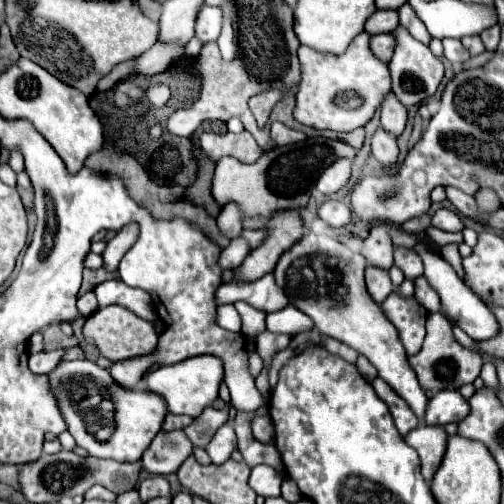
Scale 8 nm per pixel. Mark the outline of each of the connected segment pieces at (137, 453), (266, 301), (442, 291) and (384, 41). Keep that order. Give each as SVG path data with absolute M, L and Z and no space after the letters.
M72 360L50 372L50 384L68 424L68 432L80 448L88 450L88 454L96 458L138 462L160 432L166 404L154 392L118 388L108 374L106 368L100 368L90 360Z
M272 272L264 274L254 282L232 280L228 284L222 284L216 292L218 305L234 304L241 300L264 312L278 312L288 306L288 298L282 292L282 288L276 284Z
M416 246L414 250L416 250L416 252L422 256L422 260L424 260L424 276L426 276L426 280L430 282L430 286L438 290L440 300L442 300L442 306L446 308L446 316L448 316L450 320L454 320L470 338L474 338L474 340L478 340L478 342L494 338L494 336L498 334L498 320L496 320L496 316L490 312L490 308L486 308L486 304L482 304L482 302L478 300L478 296L474 296L474 294L468 292L466 284L458 278L458 274L454 272L454 268L452 268L440 254L428 252L428 250L420 248L420 246Z
M392 32L372 36L372 48L374 48L374 52L376 52L376 56L380 60L388 62L392 58L392 54L394 54L394 46L396 46L396 38L394 38Z

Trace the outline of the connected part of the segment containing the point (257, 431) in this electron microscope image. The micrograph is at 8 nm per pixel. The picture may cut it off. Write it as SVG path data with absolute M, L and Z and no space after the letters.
M260 416L254 418L252 422L252 432L260 442L268 442L272 444L272 420L268 416Z

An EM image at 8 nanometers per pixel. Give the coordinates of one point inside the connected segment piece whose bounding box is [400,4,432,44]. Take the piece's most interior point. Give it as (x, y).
(407, 19)

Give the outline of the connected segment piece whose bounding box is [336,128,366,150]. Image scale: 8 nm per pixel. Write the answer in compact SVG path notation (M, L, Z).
M358 128L358 130L348 132L348 134L336 134L336 138L344 140L346 144L354 146L356 150L358 150L358 148L362 148L362 144L364 144L364 136L366 136L366 130L364 130L364 128Z

